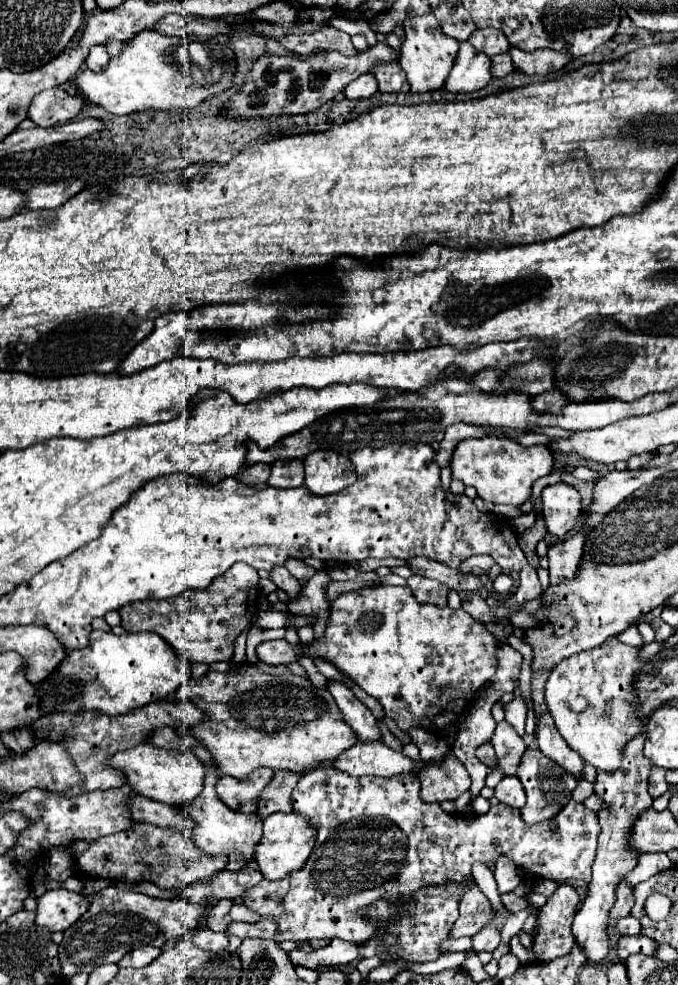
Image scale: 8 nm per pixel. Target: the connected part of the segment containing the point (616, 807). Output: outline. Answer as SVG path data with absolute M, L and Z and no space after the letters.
M646 732L638 734L634 740L628 742L628 746L624 748L624 762L622 762L620 770L598 772L598 780L594 784L594 792L606 802L606 808L600 810L600 814L598 814L602 832L598 838L598 854L596 854L594 866L592 866L592 880L588 884L588 896L584 898L582 908L576 912L574 924L572 924L572 934L576 938L576 944L586 954L590 964L602 962L610 952L608 912L614 906L614 898L616 898L614 890L616 890L620 878L626 876L630 870L634 870L638 864L638 852L632 850L628 844L630 828L632 828L634 820L638 818L638 814L652 806L652 798L648 794L648 774L650 774L652 762L642 752L644 736L646 736Z

